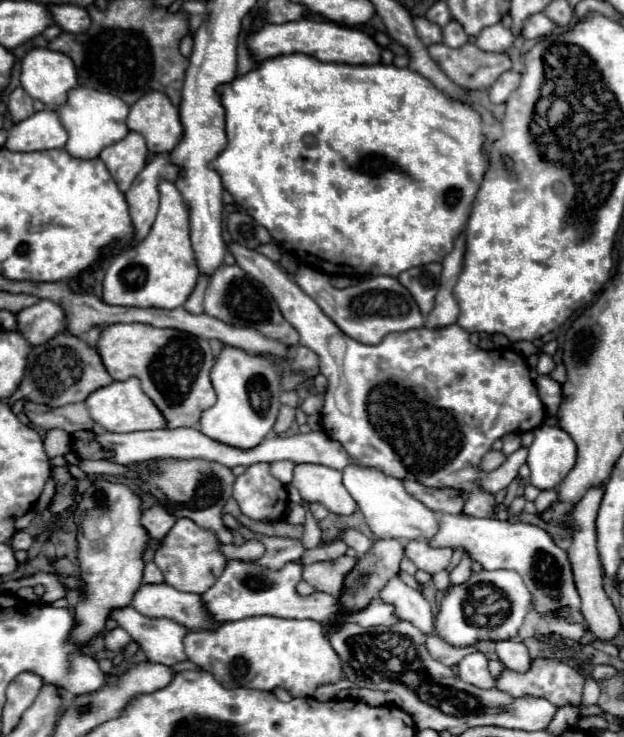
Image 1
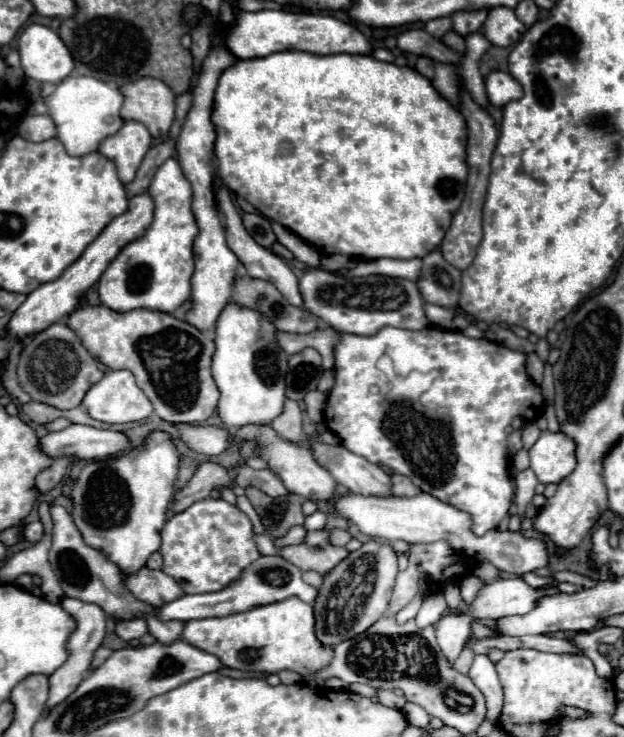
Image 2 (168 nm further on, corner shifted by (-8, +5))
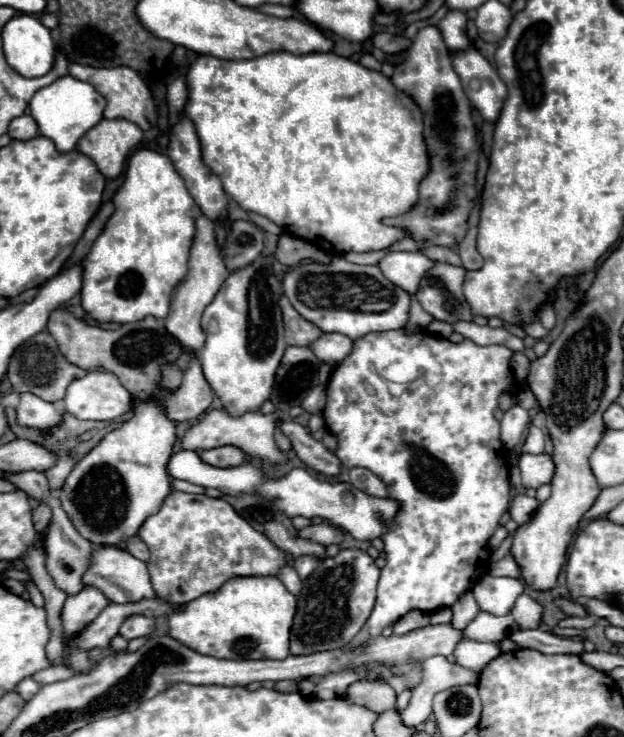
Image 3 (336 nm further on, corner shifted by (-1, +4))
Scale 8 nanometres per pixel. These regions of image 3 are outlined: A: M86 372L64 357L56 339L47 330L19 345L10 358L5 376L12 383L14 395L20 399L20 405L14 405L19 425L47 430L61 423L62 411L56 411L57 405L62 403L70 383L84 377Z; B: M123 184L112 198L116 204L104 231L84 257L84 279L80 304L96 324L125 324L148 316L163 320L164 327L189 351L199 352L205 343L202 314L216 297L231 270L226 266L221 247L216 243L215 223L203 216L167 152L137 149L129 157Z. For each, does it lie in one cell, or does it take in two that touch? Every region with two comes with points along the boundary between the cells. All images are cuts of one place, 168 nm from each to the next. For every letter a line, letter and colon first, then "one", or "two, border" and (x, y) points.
A: two, border (16, 395), (22, 392), (31, 392), (56, 405)
B: two, border (202, 216), (194, 222), (187, 271), (172, 291), (164, 320)

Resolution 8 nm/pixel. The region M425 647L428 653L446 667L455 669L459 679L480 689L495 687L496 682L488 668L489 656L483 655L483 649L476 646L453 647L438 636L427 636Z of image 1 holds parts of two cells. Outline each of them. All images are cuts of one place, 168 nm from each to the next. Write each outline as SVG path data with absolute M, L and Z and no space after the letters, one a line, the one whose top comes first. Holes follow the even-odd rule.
M432 635L427 636L425 647L435 661L439 661L442 665L446 665L446 667L452 667L452 669L455 669L456 663L461 661L463 657L466 657L471 652L479 650L479 647L476 646L463 648L453 647L447 642L444 642L442 638Z
M483 649L471 652L455 666L455 672L459 679L465 683L470 683L480 689L490 689L495 687L496 682L491 676L488 668L489 656L483 655Z

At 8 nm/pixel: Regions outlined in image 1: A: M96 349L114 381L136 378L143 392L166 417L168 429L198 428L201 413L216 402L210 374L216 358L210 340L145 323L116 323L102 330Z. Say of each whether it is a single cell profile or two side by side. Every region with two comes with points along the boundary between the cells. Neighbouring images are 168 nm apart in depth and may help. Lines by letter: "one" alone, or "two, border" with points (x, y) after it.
A: one

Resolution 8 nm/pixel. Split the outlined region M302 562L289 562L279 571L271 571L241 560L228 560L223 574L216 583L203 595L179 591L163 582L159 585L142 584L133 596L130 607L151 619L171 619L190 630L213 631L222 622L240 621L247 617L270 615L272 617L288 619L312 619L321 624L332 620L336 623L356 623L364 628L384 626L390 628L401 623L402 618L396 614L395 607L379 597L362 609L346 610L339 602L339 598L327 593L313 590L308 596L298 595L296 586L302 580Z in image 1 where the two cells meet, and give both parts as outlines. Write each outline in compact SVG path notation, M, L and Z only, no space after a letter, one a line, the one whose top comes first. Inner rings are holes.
M228 560L223 574L216 583L208 589L202 599L205 606L215 621L240 621L247 617L270 615L272 617L288 619L312 619L321 624L332 620L336 623L356 623L364 628L376 628L384 626L390 628L401 623L402 618L396 614L395 607L379 597L371 599L371 602L362 609L346 610L339 602L339 598L327 593L313 590L308 596L298 595L296 586L302 580L302 562L289 562L279 571L271 571L241 560Z
M165 582L159 585L142 584L133 596L133 602L131 602L130 607L139 611L145 617L151 617L151 619L171 619L171 621L180 623L180 625L190 630L203 629L204 631L213 631L219 625L222 625L222 622L215 621L213 616L211 616L203 602L202 595L179 591Z

